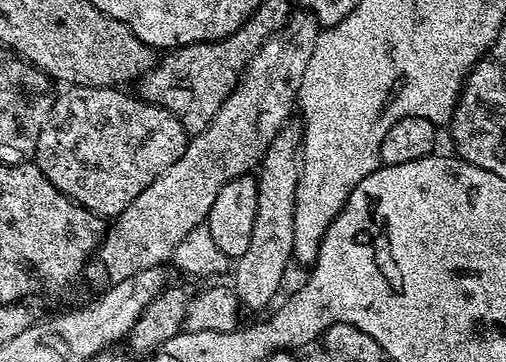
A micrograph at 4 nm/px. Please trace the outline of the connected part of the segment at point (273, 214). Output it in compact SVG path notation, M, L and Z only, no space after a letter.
M292 122L280 129L258 165L260 181L256 184L256 217L251 217L250 220L246 250L241 256L235 257L234 267L230 272L231 287L247 311L249 308L256 312L275 298L288 263L293 263L294 210L301 159L302 128L299 123Z

